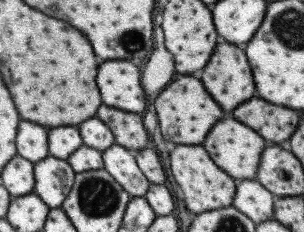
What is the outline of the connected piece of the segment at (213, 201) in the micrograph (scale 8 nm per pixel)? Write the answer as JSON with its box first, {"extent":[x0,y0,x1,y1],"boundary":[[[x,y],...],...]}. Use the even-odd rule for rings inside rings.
{"extent":[170,145,234,215],"boundary":[[[176,145],[170,153],[170,175],[176,185],[180,185],[182,199],[186,203],[186,209],[192,211],[193,215],[222,209],[231,206],[234,197],[234,181],[224,171],[220,171],[206,155],[206,151],[198,145]]]}

